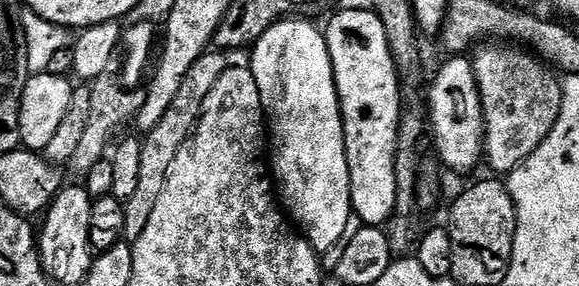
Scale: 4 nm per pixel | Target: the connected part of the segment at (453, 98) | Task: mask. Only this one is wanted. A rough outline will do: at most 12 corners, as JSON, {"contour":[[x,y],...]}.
{"contour":[[452,56],[428,90],[430,138],[452,170],[484,153],[471,61]]}

